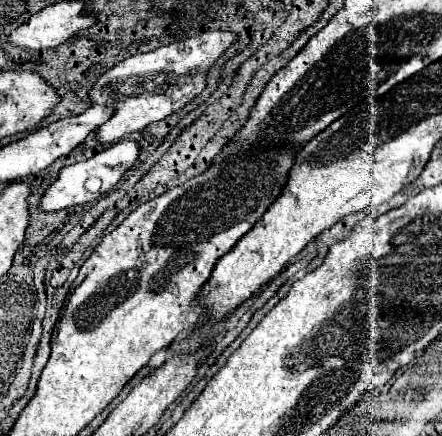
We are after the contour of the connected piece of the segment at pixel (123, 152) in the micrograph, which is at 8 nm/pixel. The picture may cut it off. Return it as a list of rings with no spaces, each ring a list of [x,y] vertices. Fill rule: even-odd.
[[[120,140],[116,144],[112,144],[110,148],[94,154],[88,160],[64,166],[58,172],[58,178],[44,190],[42,198],[40,198],[40,210],[44,212],[56,212],[56,210],[64,210],[70,206],[78,206],[78,204],[86,204],[92,200],[98,200],[100,196],[104,196],[120,178],[122,174],[134,164],[134,160],[138,158],[138,144],[130,142],[130,140]]]

